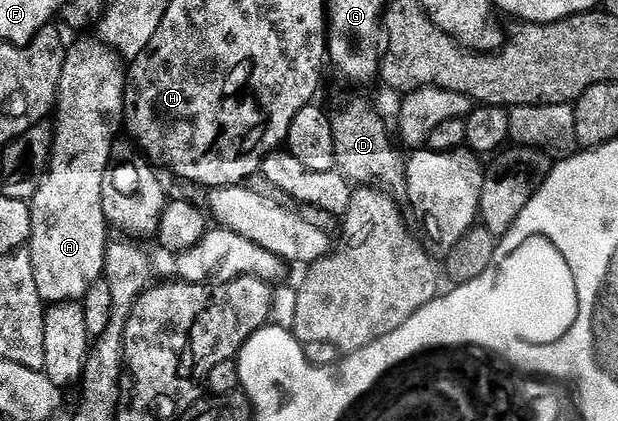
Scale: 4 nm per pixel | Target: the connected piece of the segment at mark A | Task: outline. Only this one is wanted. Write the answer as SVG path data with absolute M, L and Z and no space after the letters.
M94 39L94 41L77 41L74 45L68 46L63 71L59 79L57 88L57 100L55 102L55 117L57 121L53 125L53 153L49 156L49 167L47 175L42 177L32 202L29 206L31 211L31 235L29 236L28 251L31 255L31 263L35 267L35 287L39 287L39 295L42 301L46 303L56 303L58 301L76 301L80 302L81 298L87 295L87 291L96 281L102 280L105 272L105 250L108 249L111 240L111 226L103 215L103 175L111 163L113 156L113 146L118 140L119 130L123 125L125 116L125 82L127 80L126 70L123 68L123 61L118 54L114 53L104 41Z

